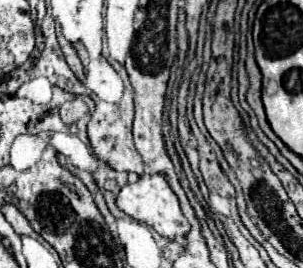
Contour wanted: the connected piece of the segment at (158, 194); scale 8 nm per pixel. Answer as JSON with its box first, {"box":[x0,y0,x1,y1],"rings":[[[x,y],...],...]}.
{"box":[116,175,190,239],"rings":[[[144,175],[140,177],[136,183],[128,183],[120,189],[118,197],[116,197],[116,205],[118,209],[122,209],[126,215],[134,217],[136,221],[142,221],[146,225],[150,225],[158,235],[166,237],[166,239],[176,239],[176,237],[184,237],[190,231],[190,223],[186,221],[186,217],[180,211],[180,203],[178,197],[174,195],[174,191],[170,189],[168,181],[162,175]]]}

